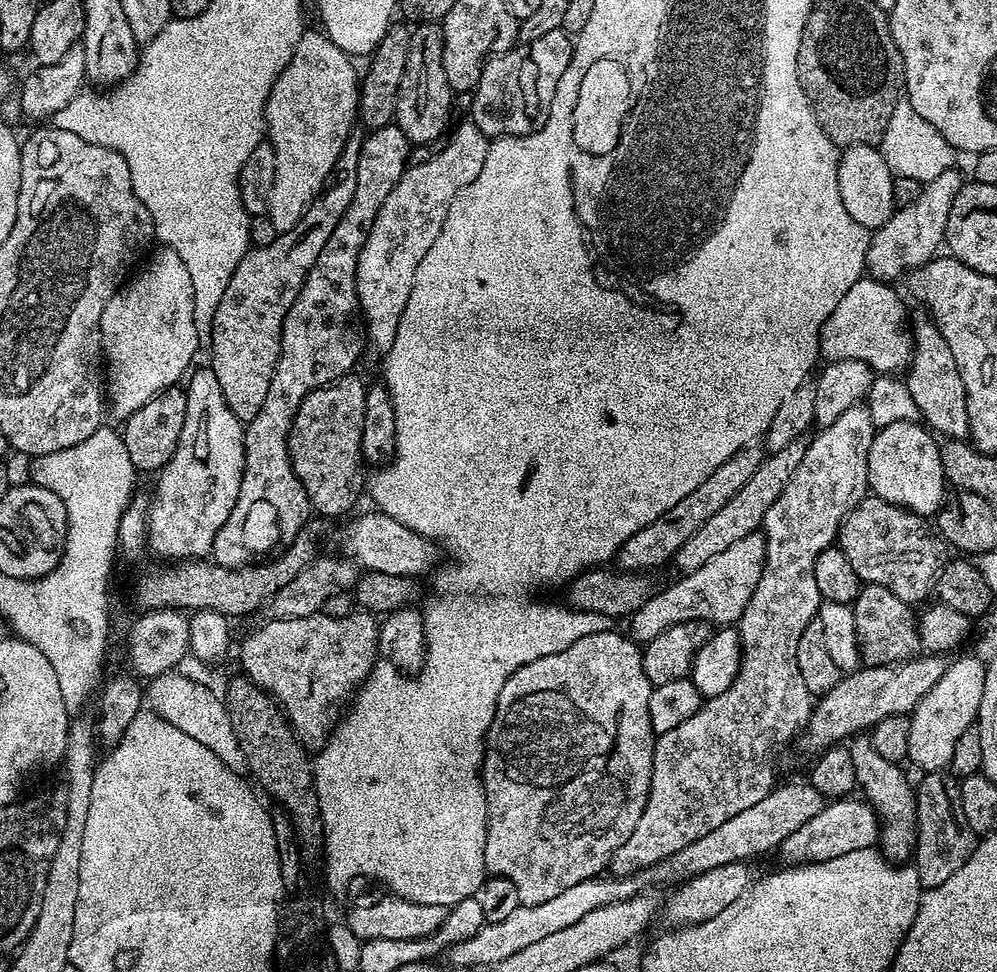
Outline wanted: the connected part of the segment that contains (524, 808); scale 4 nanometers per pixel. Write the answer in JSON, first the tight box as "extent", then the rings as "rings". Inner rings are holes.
{"extent":[482,630,656,905],"rings":[[[609,630],[578,638],[574,646],[522,666],[508,679],[506,686],[502,686],[502,694],[496,703],[496,717],[488,731],[482,769],[488,803],[484,867],[492,876],[509,879],[517,887],[521,905],[550,902],[550,898],[558,898],[562,890],[570,890],[570,886],[578,886],[578,882],[599,877],[609,867],[612,853],[626,842],[626,838],[630,838],[634,826],[638,826],[638,818],[642,818],[644,813],[652,785],[652,763],[656,749],[656,736],[650,718],[650,698],[654,686],[646,678],[646,670],[642,666],[644,654],[641,645],[631,635],[621,632]]]}

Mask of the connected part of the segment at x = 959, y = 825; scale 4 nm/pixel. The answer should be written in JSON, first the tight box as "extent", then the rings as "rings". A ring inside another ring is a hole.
{"extent":[914,771,978,889],"rings":[[[943,771],[926,772],[915,785],[916,794],[916,846],[914,867],[920,879],[921,889],[942,886],[950,874],[958,874],[962,866],[972,857],[978,836],[972,832],[966,820],[960,793],[961,781]],[[946,775],[946,776],[944,776]]]}

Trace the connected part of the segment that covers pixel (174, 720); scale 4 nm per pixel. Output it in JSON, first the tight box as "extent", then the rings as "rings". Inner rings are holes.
{"extent":[146,670,249,774],"rings":[[[180,670],[164,672],[160,676],[153,676],[146,684],[146,704],[151,711],[162,717],[170,726],[178,726],[182,734],[190,734],[197,742],[202,742],[206,750],[218,754],[218,758],[232,772],[241,774],[249,771],[242,746],[231,725],[230,714],[225,708],[225,701],[215,696],[204,684],[183,676]]]}

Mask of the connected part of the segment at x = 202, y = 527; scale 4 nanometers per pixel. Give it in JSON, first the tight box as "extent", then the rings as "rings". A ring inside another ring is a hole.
{"extent":[147,366,245,562],"rings":[[[211,366],[198,368],[187,377],[186,422],[182,422],[182,434],[170,462],[158,473],[160,481],[156,484],[156,497],[151,497],[148,510],[147,547],[165,556],[163,559],[168,562],[195,560],[209,555],[208,551],[216,544],[218,530],[226,518],[230,518],[234,502],[238,502],[238,490],[242,486],[245,425],[236,417],[234,410],[226,406],[222,386],[218,386],[218,378]]]}

